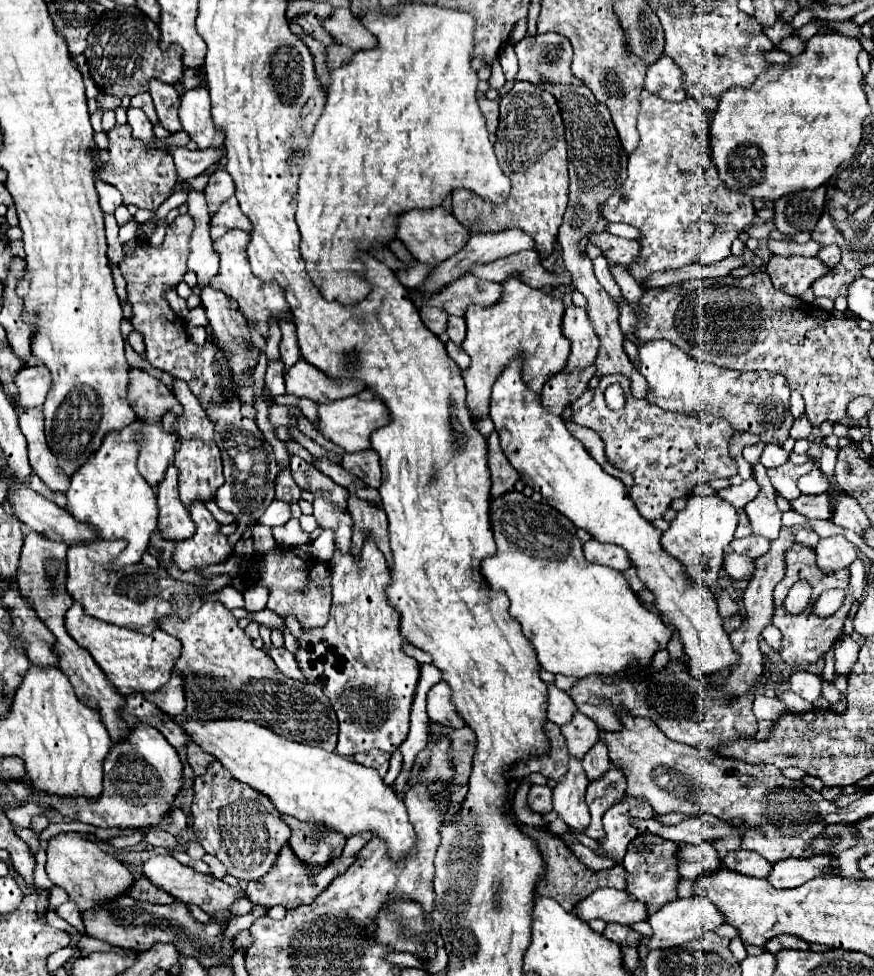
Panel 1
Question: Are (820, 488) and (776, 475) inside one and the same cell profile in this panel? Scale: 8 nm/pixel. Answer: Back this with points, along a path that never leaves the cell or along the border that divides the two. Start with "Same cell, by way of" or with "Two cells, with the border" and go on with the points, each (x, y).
Two cells, with the border (801, 495), (801, 490), (798, 488), (797, 485), (798, 478), (801, 478), (804, 474), (810, 473), (817, 465)

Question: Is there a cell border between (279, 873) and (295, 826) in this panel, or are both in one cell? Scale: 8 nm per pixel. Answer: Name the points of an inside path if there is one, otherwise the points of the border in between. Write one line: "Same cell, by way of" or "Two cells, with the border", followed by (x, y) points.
Two cells, with the border (288, 843), (290, 848), (306, 864), (309, 864), (315, 872), (323, 867), (325, 863), (330, 862), (332, 858), (342, 855)

